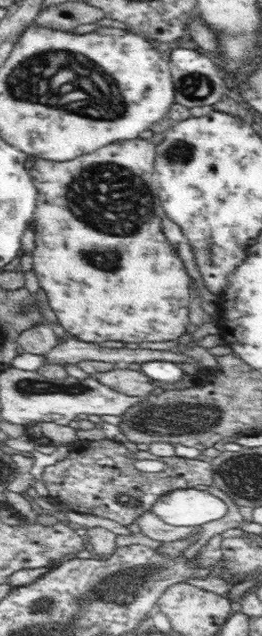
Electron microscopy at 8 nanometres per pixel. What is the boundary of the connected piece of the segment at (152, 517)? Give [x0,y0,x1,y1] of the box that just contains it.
[134,511,202,544]

